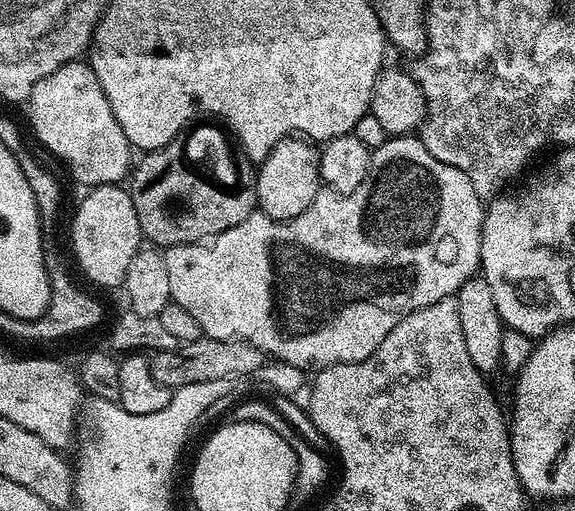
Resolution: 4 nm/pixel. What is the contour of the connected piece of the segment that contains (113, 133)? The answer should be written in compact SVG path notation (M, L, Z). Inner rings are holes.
M78 59L68 61L63 67L59 67L59 71L51 71L51 75L46 75L44 79L39 79L39 83L35 83L35 87L31 87L31 95L27 102L29 108L29 125L33 128L33 133L37 136L37 141L45 149L50 149L63 164L69 168L69 173L84 187L96 187L99 185L115 185L125 180L131 173L131 160L129 161L129 153L131 154L131 146L127 135L123 135L123 127L119 127L119 119L115 119L115 111L111 111L111 103L107 103L107 95L103 95L103 87L99 87L99 79L95 79L95 71L84 60Z

